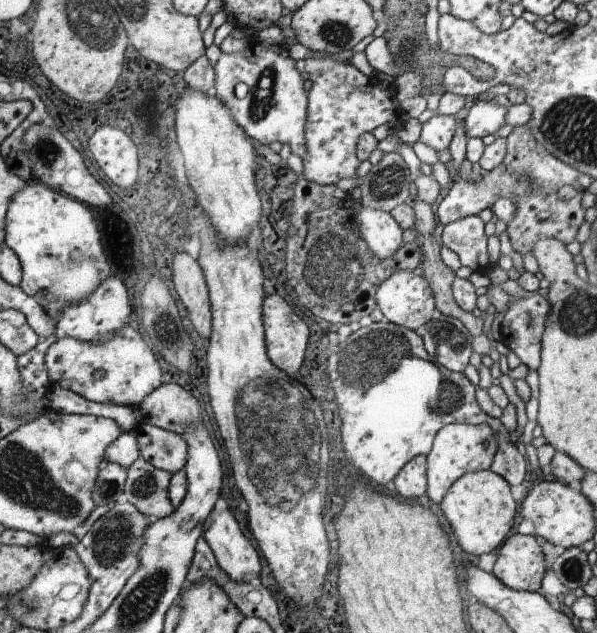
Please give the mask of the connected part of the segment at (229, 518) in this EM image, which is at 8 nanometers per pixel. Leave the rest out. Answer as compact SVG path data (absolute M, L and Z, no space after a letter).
M230 509L212 512L211 516L207 518L204 530L202 539L208 543L218 566L228 575L229 579L236 581L236 583L251 583L253 581L260 583L260 579L258 579L258 573L260 573L258 553L250 545L250 541L242 535Z

